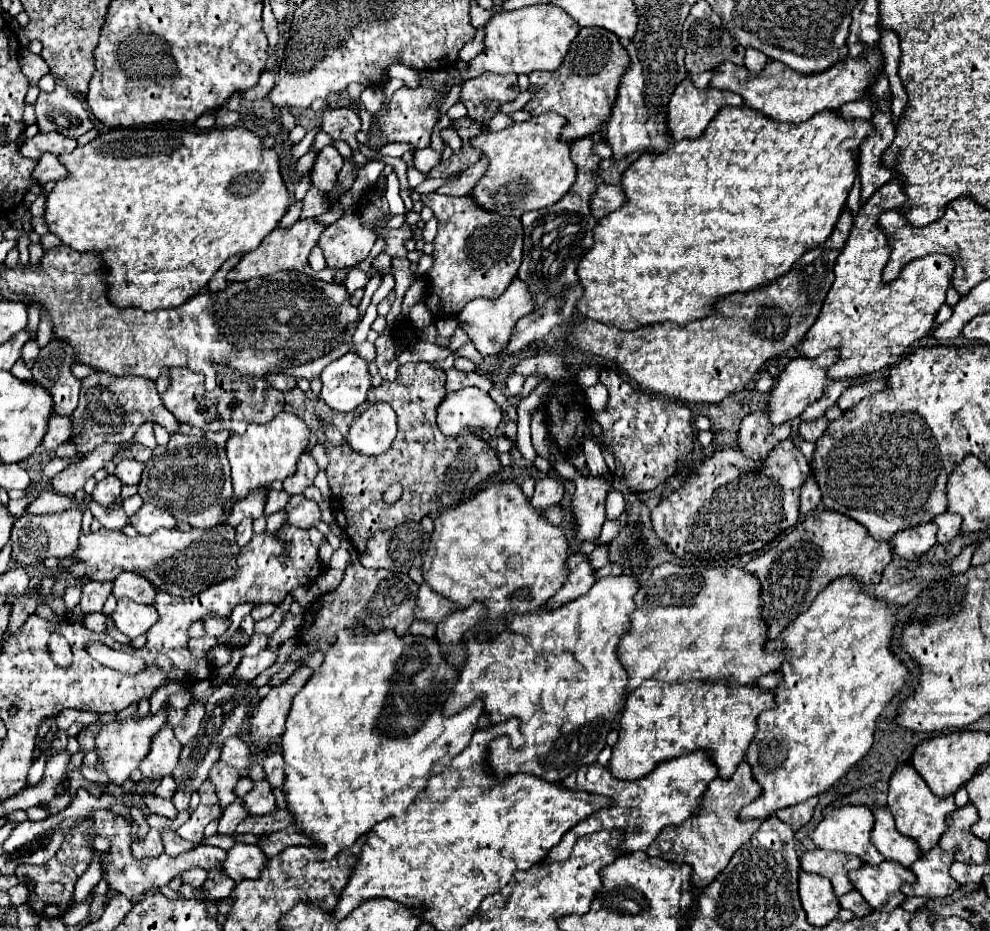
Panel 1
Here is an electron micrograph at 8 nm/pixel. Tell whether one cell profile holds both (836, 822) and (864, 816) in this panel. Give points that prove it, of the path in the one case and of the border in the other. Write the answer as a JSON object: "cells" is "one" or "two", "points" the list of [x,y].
{"cells":"one","points":[[847,819]]}

